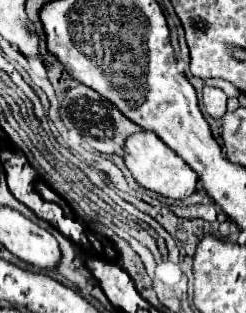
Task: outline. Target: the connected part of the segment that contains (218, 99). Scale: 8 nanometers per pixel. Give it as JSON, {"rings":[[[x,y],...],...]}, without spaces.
{"rings":[[[205,86],[203,88],[203,106],[207,110],[209,116],[213,118],[221,118],[225,114],[225,106],[227,106],[227,96],[223,90],[219,88],[211,88]]]}

